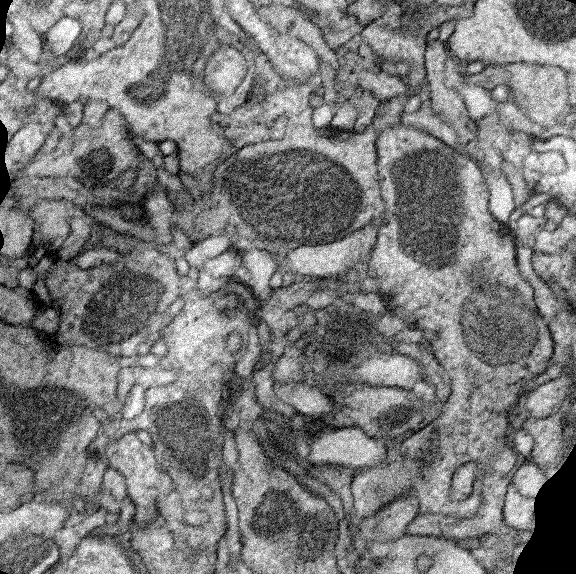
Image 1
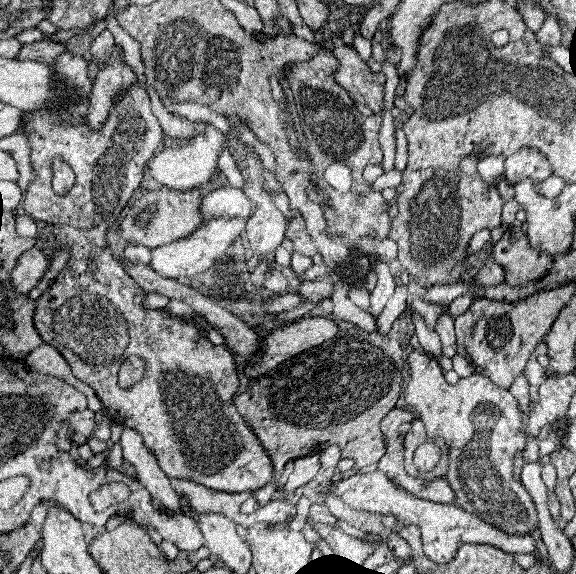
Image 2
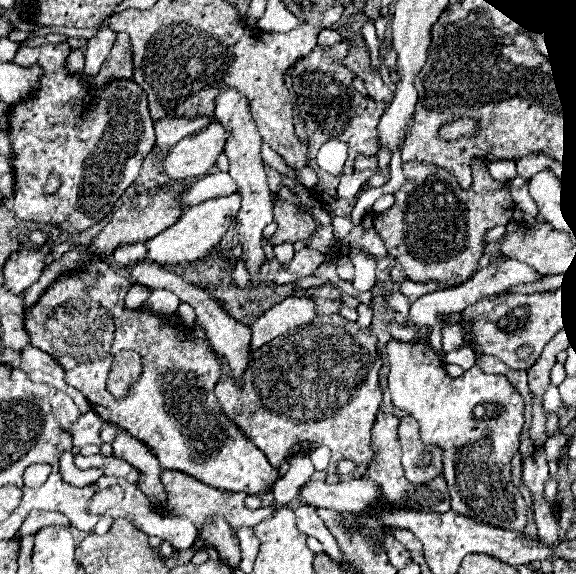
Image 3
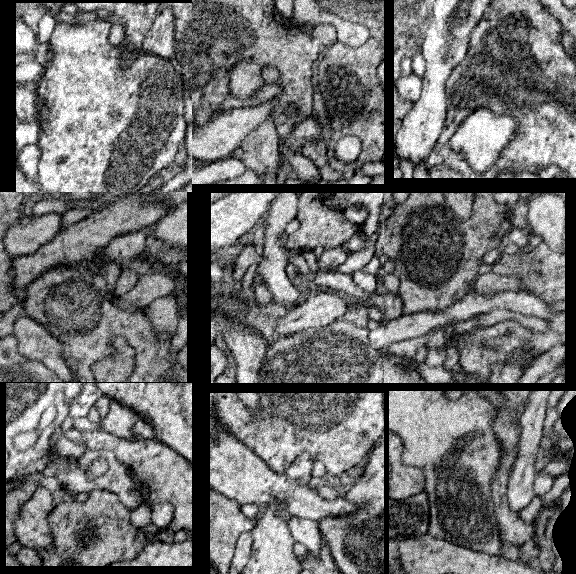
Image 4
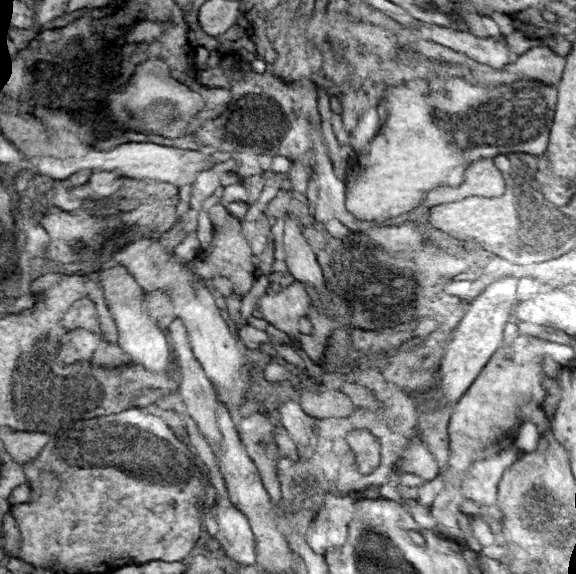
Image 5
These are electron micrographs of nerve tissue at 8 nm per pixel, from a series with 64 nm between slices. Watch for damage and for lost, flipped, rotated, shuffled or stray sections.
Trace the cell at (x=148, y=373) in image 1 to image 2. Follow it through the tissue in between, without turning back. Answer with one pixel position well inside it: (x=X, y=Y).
(x=372, y=172)

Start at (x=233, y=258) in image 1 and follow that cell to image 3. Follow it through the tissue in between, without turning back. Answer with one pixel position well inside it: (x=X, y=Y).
(x=365, y=270)

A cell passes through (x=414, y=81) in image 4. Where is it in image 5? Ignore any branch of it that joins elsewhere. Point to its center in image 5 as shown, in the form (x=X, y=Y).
(x=108, y=182)

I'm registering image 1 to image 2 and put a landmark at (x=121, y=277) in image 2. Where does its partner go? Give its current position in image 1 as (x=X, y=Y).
(x=449, y=367)

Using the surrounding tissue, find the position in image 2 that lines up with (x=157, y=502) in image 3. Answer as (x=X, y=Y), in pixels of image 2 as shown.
(x=163, y=504)

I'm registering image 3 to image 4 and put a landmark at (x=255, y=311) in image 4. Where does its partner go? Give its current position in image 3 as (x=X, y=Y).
(x=239, y=315)

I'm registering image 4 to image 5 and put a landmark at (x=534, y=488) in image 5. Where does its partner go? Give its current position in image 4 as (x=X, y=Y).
(x=103, y=524)

